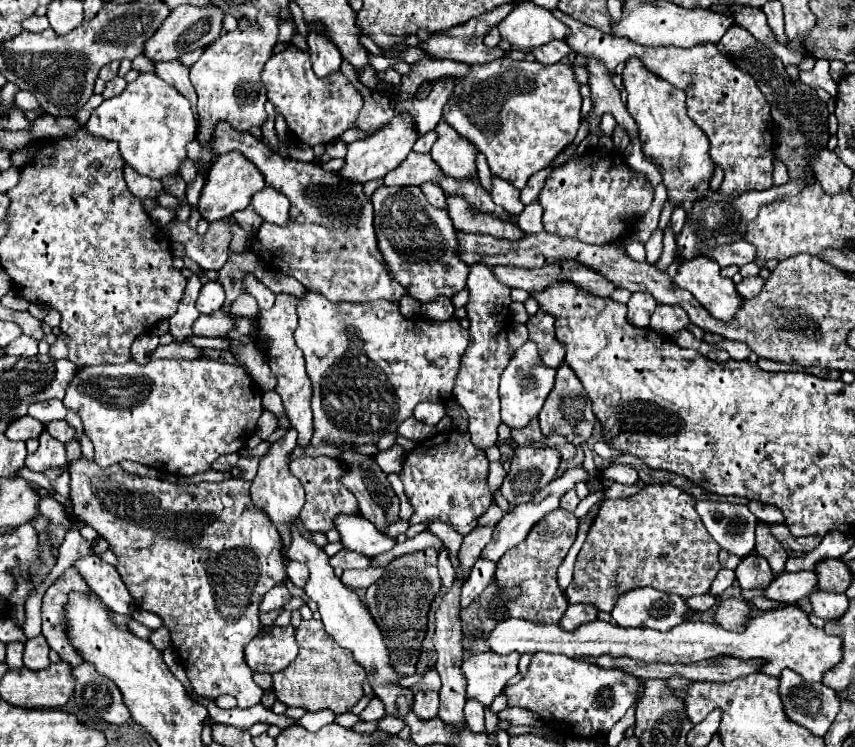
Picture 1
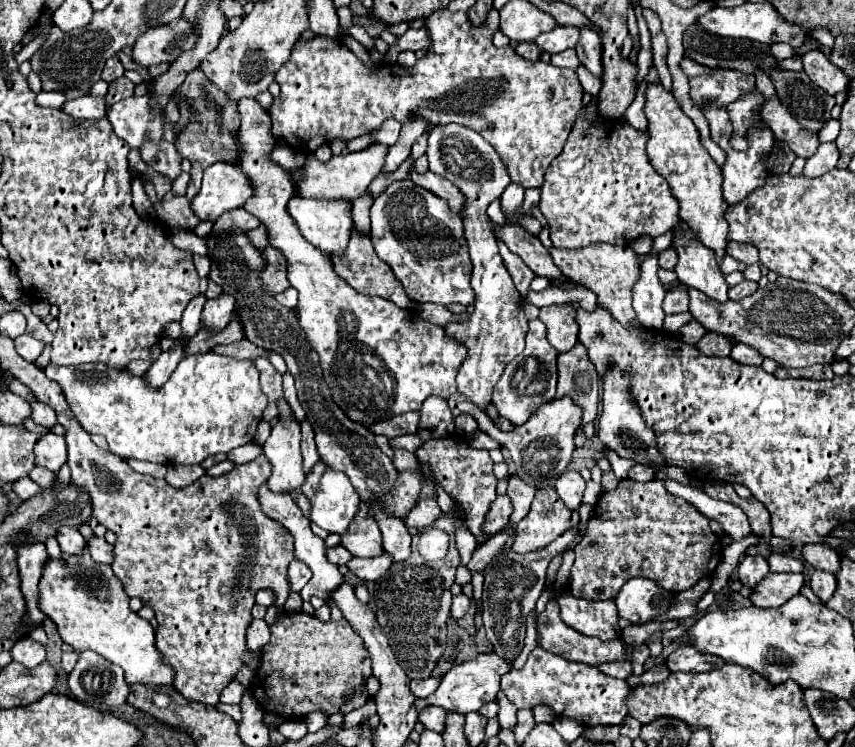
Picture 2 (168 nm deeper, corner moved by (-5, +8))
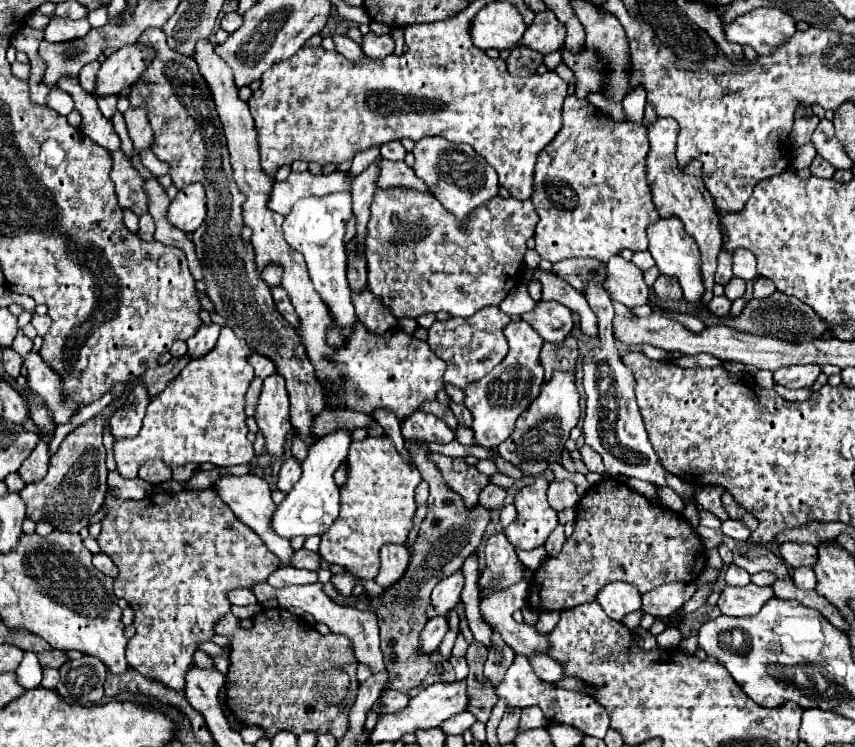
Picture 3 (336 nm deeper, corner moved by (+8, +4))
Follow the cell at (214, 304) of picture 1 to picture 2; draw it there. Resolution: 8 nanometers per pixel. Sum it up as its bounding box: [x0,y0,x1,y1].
[202,294,234,330]

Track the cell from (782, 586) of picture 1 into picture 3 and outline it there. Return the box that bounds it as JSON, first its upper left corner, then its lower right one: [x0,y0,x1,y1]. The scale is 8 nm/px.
[717,584,773,616]

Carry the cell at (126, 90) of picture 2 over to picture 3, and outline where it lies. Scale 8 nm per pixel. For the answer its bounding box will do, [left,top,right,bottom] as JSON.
[97,96,117,118]

